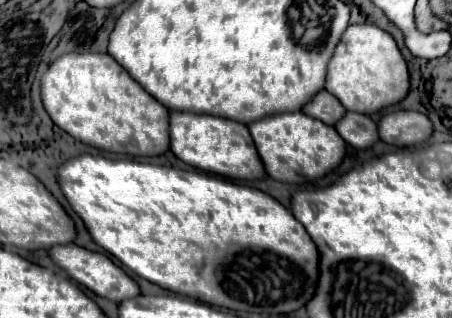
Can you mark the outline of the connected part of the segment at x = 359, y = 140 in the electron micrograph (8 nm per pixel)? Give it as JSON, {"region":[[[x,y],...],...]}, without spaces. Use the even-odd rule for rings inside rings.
{"region":[[[346,112],[336,124],[336,132],[354,148],[368,148],[374,140],[378,140],[376,134],[376,122],[368,118],[366,114],[358,112]]]}

